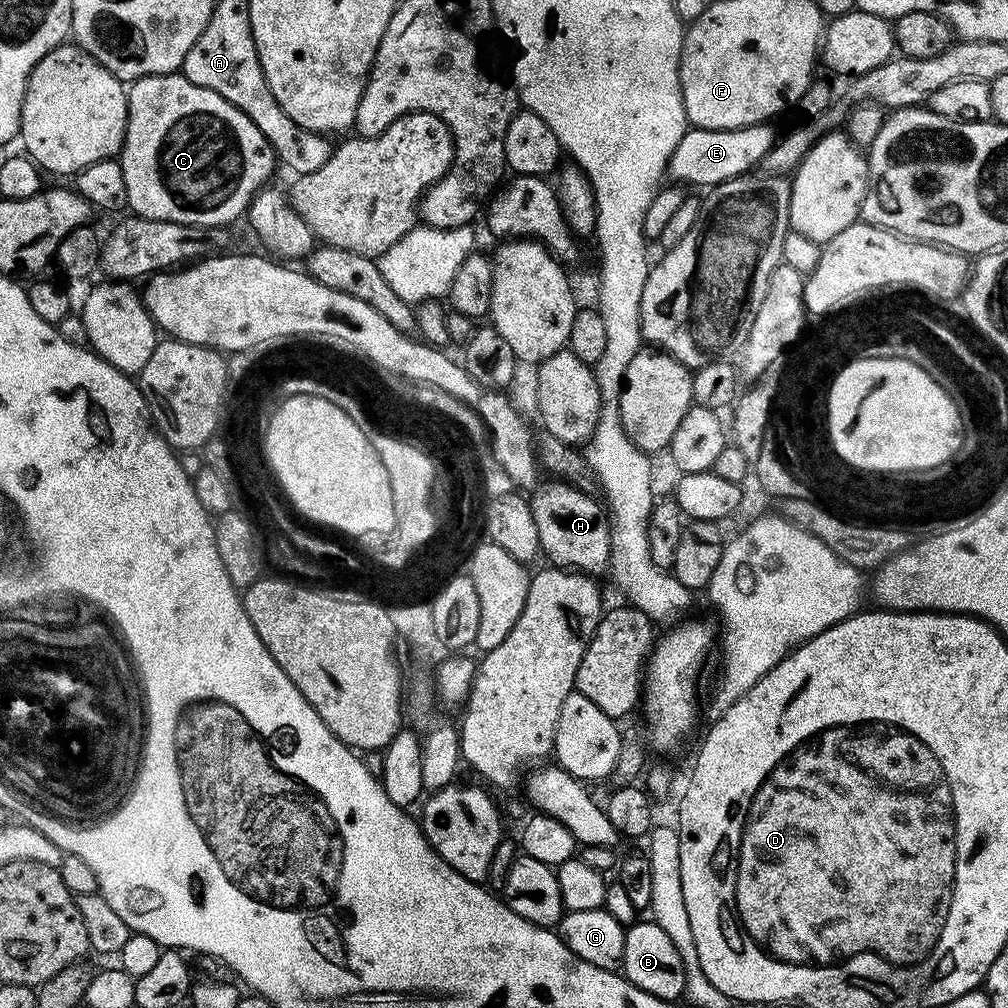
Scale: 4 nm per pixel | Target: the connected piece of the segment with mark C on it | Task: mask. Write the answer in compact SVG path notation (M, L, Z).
M182 74L143 76L141 80L131 81L127 94L128 125L124 131L124 147L118 153L118 161L128 195L127 207L137 217L188 224L191 227L223 228L231 225L231 220L236 220L239 216L241 219L247 213L248 206L256 197L257 192L271 181L268 179L271 178L272 171L278 168L276 153L273 152L270 142L266 142L262 130L258 130L258 126L254 126L254 122L250 122L250 118L246 118L246 114L242 114L242 110L238 110L238 106L226 102L226 98L222 98L222 94L214 94L214 90L206 90L206 86L194 86L194 82L190 82Z

